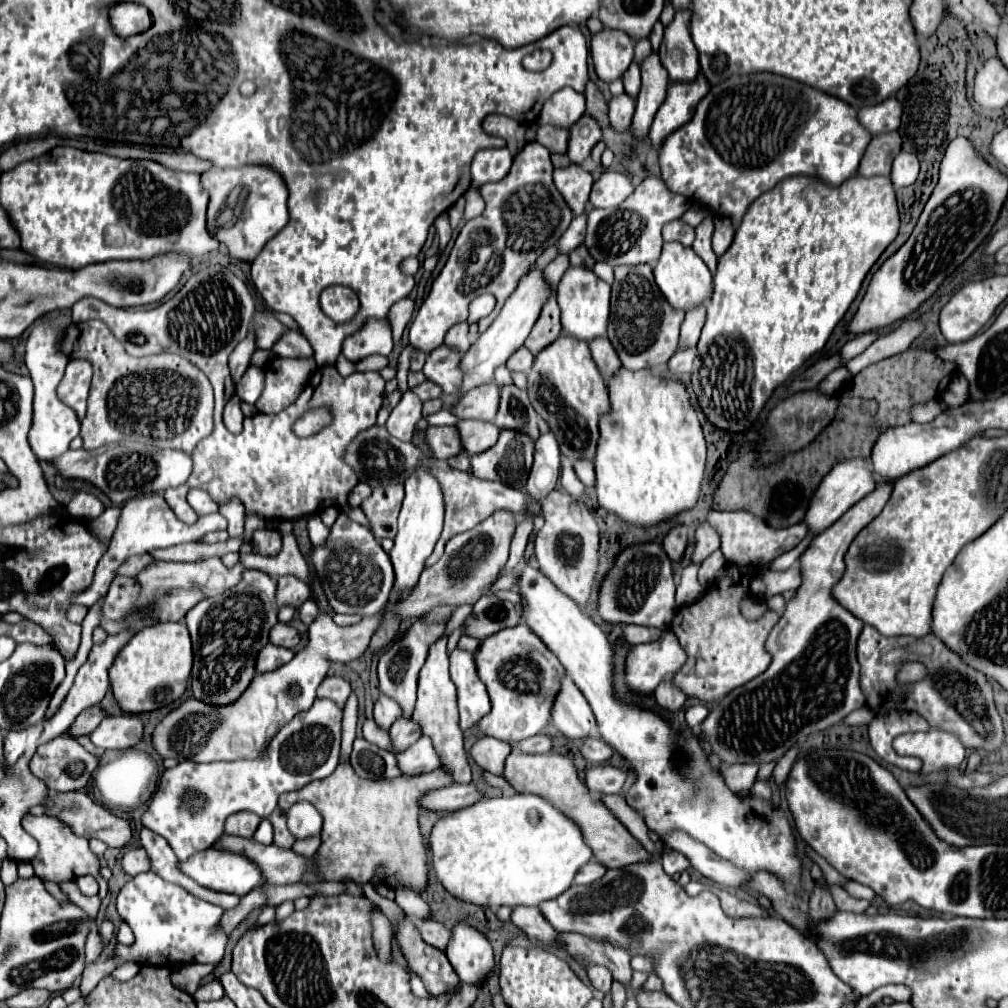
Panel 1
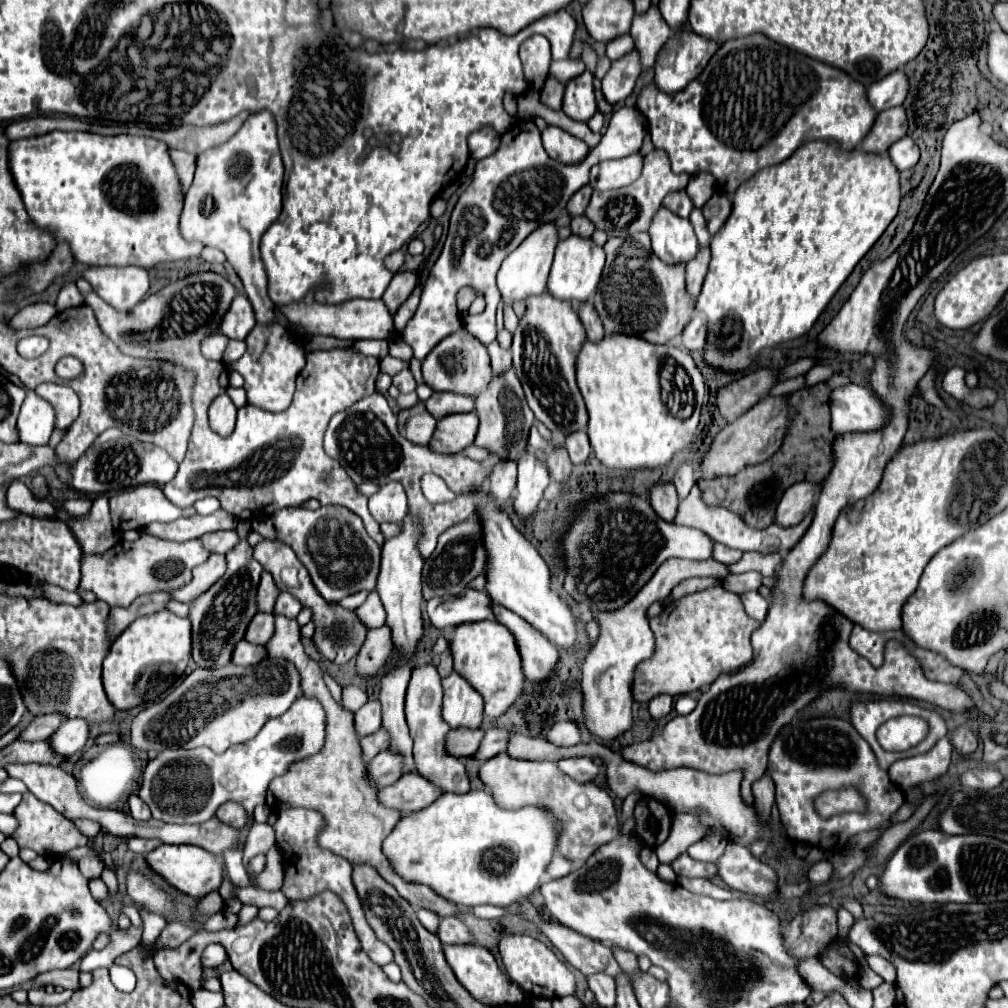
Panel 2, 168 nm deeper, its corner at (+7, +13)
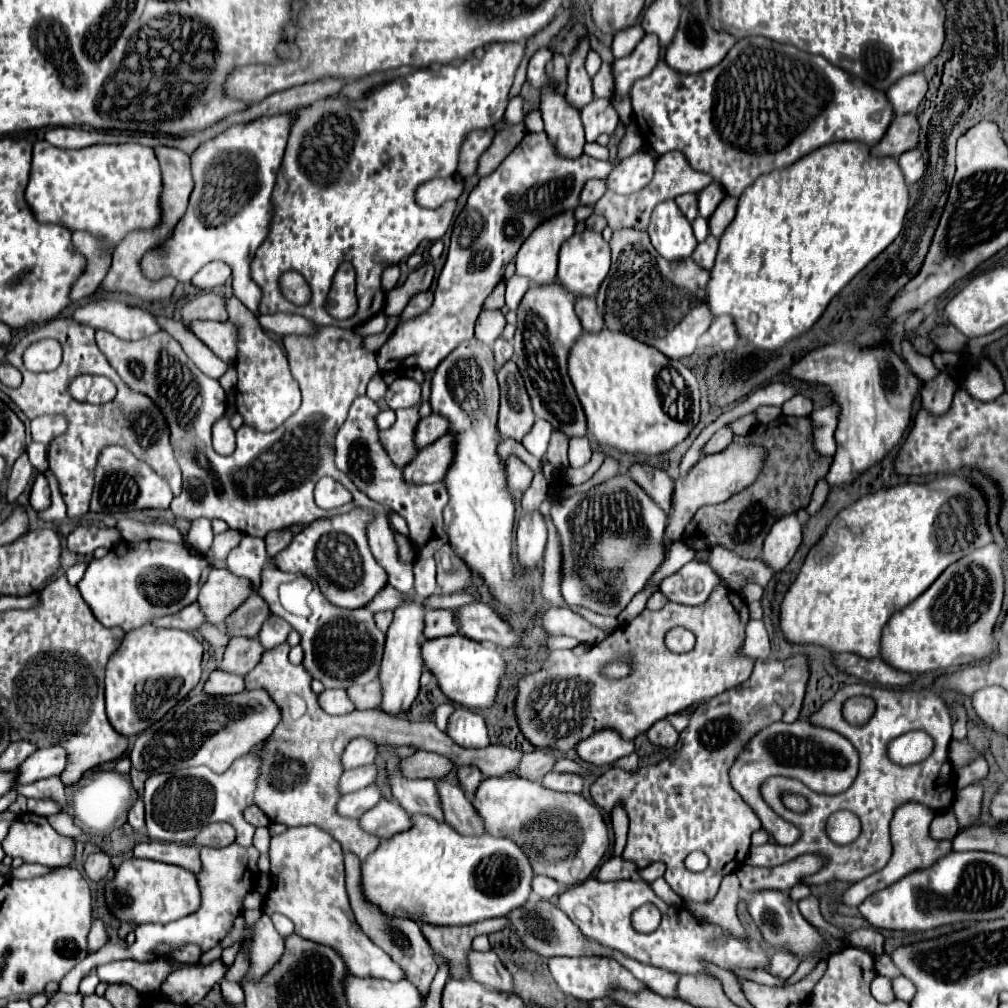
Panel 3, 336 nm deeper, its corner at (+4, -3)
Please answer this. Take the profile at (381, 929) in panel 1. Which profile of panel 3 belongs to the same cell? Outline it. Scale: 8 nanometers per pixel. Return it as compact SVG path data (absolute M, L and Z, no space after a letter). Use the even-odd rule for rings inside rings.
M297 826L287 828L279 836L271 836L271 890L263 900L265 914L283 914L295 924L295 932L317 944L335 948L353 976L373 976L391 982L403 980L403 970L377 948L355 922L345 892L345 870L341 844L321 828Z

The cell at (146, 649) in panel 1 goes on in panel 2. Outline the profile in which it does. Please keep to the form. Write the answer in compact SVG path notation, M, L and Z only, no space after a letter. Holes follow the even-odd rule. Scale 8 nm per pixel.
M168 610L136 618L114 642L104 658L102 684L108 700L116 710L160 698L184 674L192 652L192 626L188 618L180 618Z

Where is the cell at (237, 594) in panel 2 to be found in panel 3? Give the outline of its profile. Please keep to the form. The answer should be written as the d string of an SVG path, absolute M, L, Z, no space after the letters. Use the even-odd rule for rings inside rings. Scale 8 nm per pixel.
M243 536L237 548L231 550L227 558L227 568L231 574L247 578L253 586L253 590L259 588L259 576L263 566L267 564L269 556L265 552L265 540L255 536Z

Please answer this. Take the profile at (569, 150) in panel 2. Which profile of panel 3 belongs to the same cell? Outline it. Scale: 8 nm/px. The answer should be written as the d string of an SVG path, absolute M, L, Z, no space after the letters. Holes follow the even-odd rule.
M545 84L541 92L541 116L545 122L545 132L559 156L569 160L583 156L585 132L579 112L571 108L563 92L551 88L551 84Z

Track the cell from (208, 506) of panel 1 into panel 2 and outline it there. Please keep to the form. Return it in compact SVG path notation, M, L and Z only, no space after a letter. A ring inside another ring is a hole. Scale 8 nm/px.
M202 498L202 500L198 500L194 504L194 508L196 508L198 514L212 514L212 512L216 512L220 508L220 504L218 504L216 498Z

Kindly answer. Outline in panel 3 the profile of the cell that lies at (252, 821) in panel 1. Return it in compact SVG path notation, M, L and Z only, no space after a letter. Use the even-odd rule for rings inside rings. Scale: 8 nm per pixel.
M227 822L209 824L207 828L203 828L199 832L195 842L197 842L197 846L211 846L211 848L229 846L235 842L235 828L231 828L231 824L227 824Z

